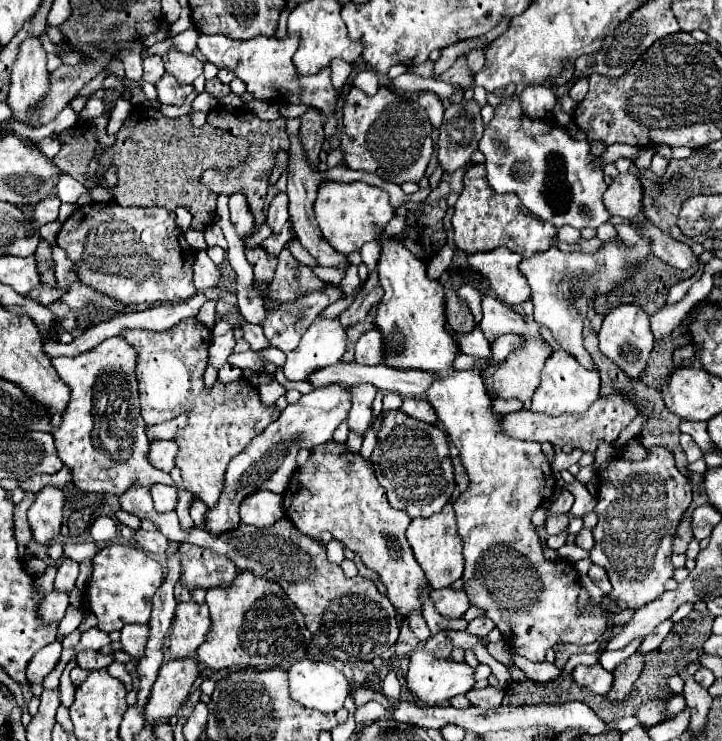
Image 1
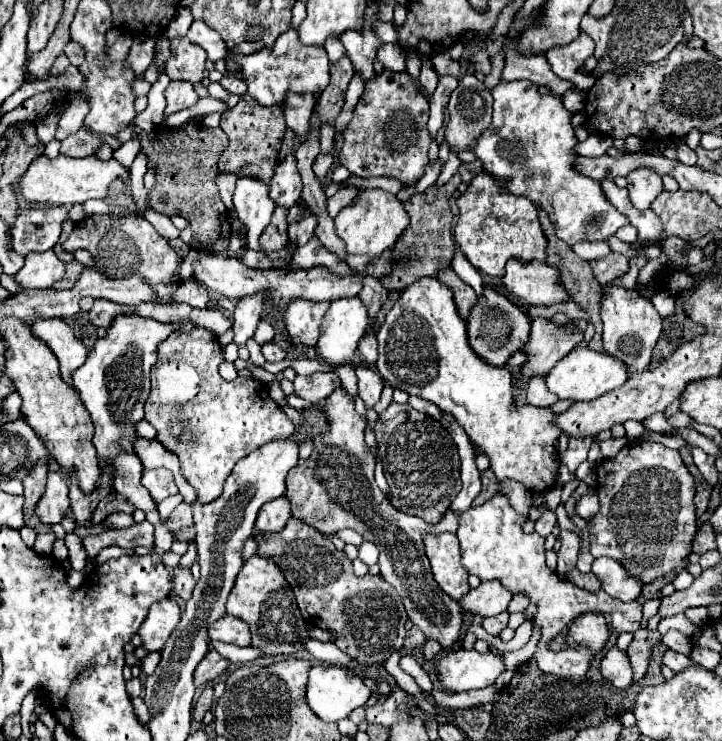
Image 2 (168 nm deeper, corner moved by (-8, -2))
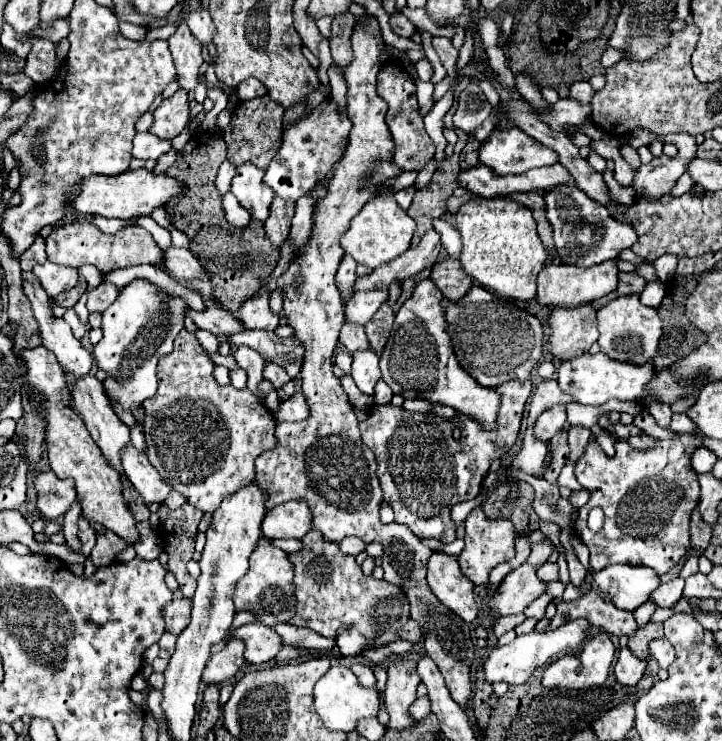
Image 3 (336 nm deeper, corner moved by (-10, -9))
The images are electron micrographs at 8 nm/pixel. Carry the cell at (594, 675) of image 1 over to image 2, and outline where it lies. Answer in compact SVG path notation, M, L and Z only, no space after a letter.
M612 648L600 660L600 674L614 688L628 688L632 684L632 668L626 652Z

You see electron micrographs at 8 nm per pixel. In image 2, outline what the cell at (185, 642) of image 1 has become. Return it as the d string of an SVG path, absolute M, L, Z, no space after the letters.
M228 614L218 618L208 628L208 638L210 638L210 642L220 640L220 642L238 644L238 646L250 646L250 630L248 630L246 622L242 622L240 618L232 618Z

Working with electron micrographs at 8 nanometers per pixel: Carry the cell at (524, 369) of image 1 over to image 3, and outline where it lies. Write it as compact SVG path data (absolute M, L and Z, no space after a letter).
M592 303L574 309L554 309L550 315L550 353L562 361L584 355L598 339Z

